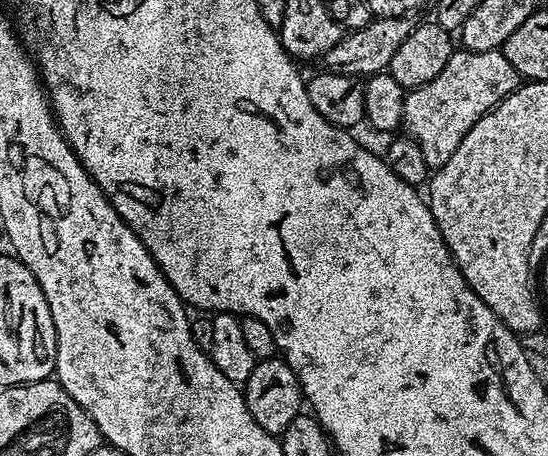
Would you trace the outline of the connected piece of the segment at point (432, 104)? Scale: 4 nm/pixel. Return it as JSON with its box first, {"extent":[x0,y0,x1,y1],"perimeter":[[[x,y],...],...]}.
{"extent":[403,49,521,168],"perimeter":[[[453,49],[446,68],[426,84],[416,86],[404,95],[403,129],[420,146],[425,164],[435,168],[454,156],[454,148],[462,144],[464,134],[476,121],[489,114],[506,95],[521,85],[520,74],[500,50]]]}

